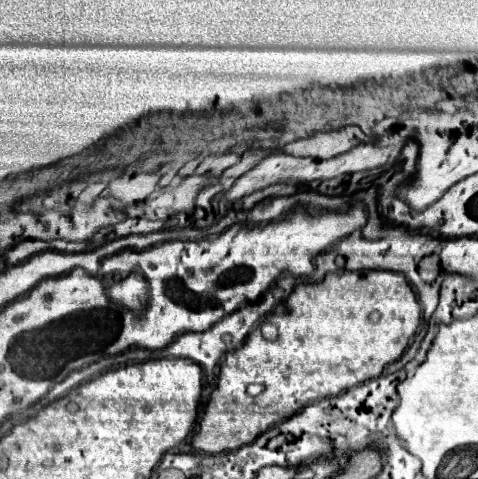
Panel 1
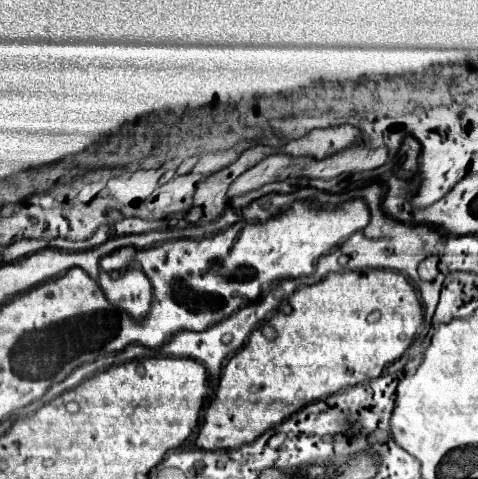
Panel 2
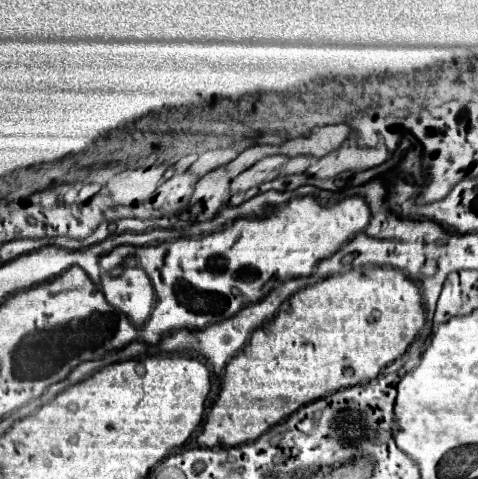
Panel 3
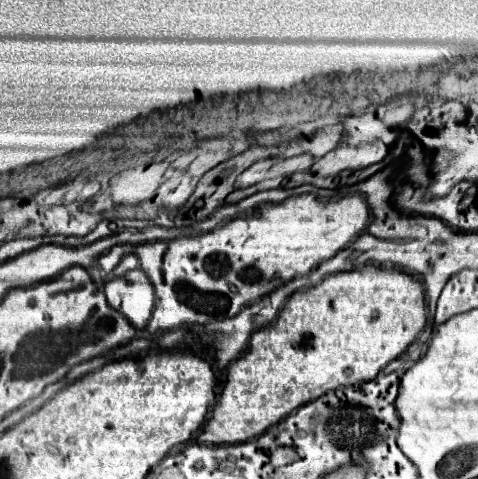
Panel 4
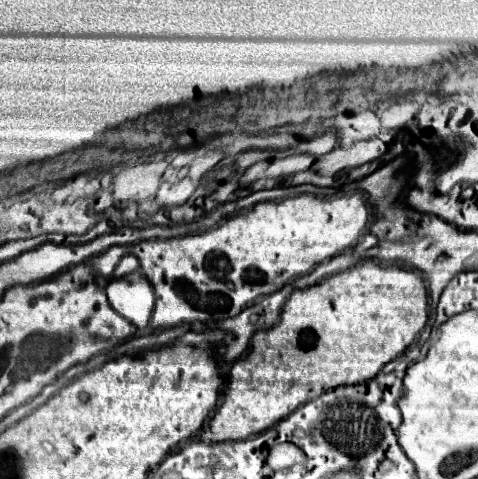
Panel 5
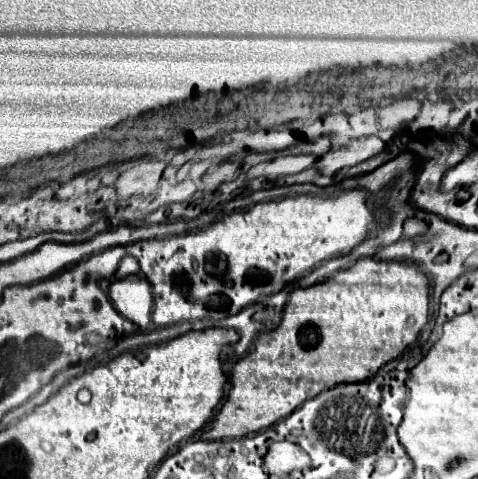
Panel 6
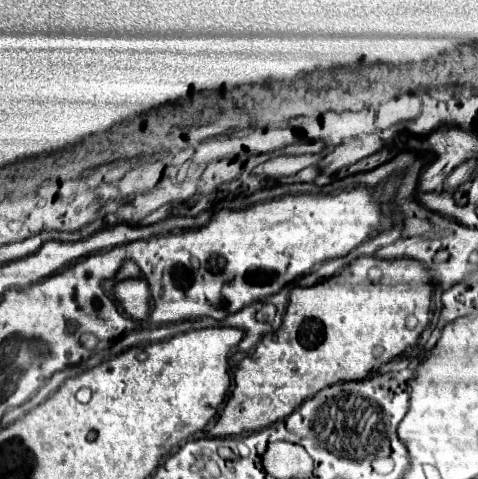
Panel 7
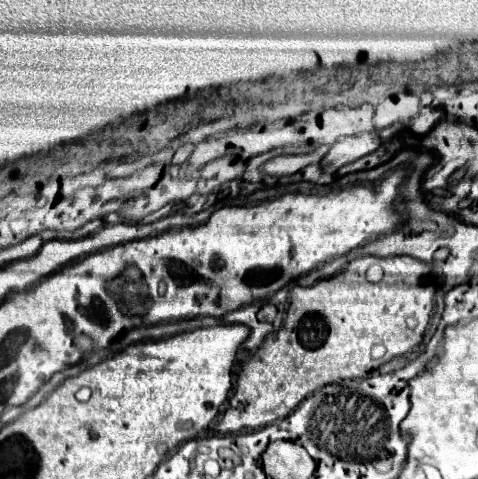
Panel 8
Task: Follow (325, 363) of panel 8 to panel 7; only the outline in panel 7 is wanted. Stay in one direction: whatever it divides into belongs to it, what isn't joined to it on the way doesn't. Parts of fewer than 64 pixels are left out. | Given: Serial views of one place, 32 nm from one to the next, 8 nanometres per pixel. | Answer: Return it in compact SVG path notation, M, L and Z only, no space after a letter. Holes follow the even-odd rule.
M360 256L356 262L352 262L348 267L340 270L338 274L334 274L332 278L328 278L326 282L320 282L320 284L314 284L310 288L294 288L290 292L290 302L288 302L288 308L286 308L286 314L284 314L284 320L282 320L282 326L276 330L276 332L268 332L260 338L260 342L256 344L256 350L246 356L238 366L236 366L236 372L234 372L234 390L224 406L224 410L220 412L216 424L212 430L206 432L208 438L226 438L226 436L240 436L242 432L256 432L256 430L262 430L270 424L274 424L276 420L280 418L286 418L296 406L300 406L304 400L312 398L316 392L320 392L322 388L328 388L336 382L342 382L342 380L364 380L370 372L376 372L382 364L390 362L392 358L400 356L406 348L410 348L412 344L418 342L422 330L426 328L428 324L428 314L430 314L430 298L432 298L432 272L428 272L420 262L416 260L378 260L378 258L370 258L370 256ZM371 268L380 268L380 278L378 282L372 281L369 277L369 271Z

